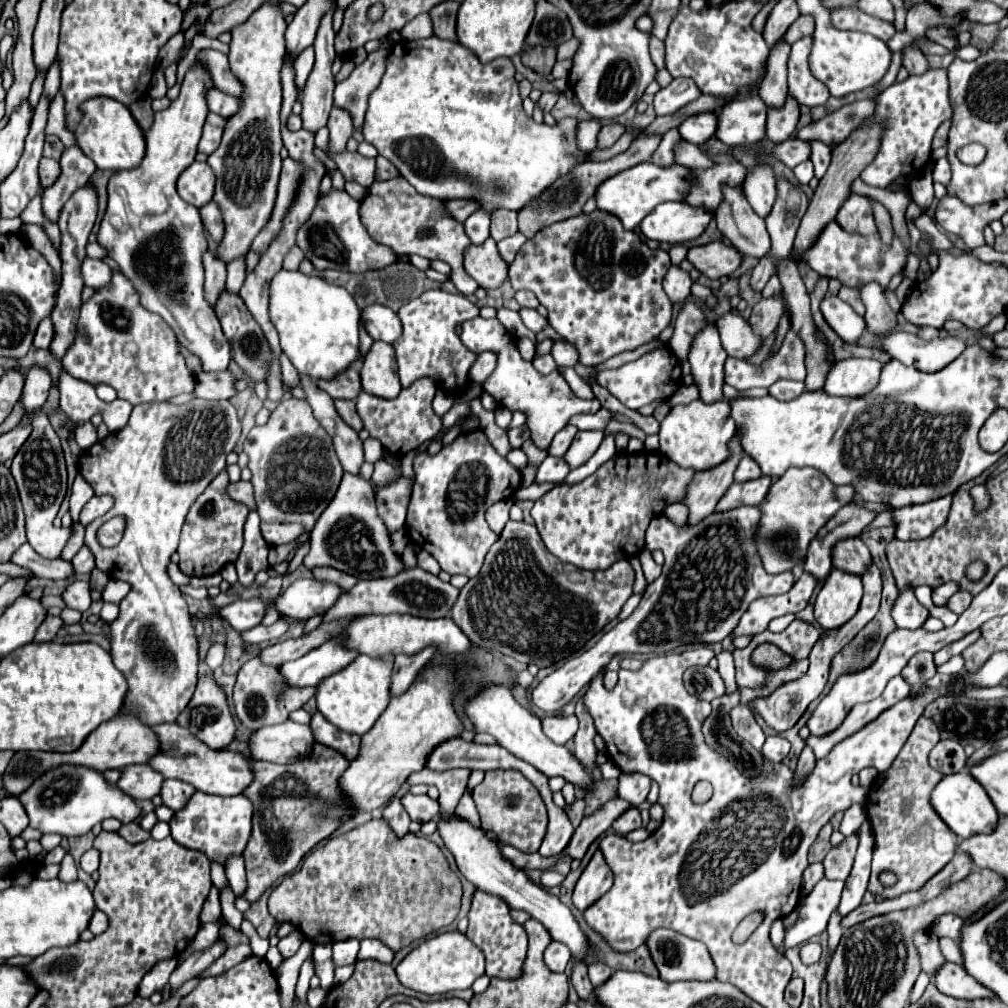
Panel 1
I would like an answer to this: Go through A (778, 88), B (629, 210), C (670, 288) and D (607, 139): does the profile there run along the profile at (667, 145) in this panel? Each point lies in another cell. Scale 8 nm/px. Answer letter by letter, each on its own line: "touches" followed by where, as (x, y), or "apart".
A: apart
B: touches (661, 166)
C: apart
D: apart

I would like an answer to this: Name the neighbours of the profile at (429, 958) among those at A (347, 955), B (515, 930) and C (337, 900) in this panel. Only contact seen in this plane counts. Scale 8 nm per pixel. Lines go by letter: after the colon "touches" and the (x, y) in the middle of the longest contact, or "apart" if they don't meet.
A: apart
B: touches (479, 949)
C: touches (428, 936)

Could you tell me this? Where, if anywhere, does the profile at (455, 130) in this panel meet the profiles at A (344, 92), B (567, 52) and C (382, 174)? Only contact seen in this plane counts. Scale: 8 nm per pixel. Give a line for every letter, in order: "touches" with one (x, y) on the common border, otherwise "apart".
A: touches (377, 86)
B: apart
C: touches (391, 163)

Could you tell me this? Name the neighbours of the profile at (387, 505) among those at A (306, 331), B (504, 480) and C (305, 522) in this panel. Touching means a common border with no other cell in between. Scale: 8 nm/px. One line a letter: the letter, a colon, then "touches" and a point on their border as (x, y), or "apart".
A: apart
B: touches (409, 501)
C: apart

